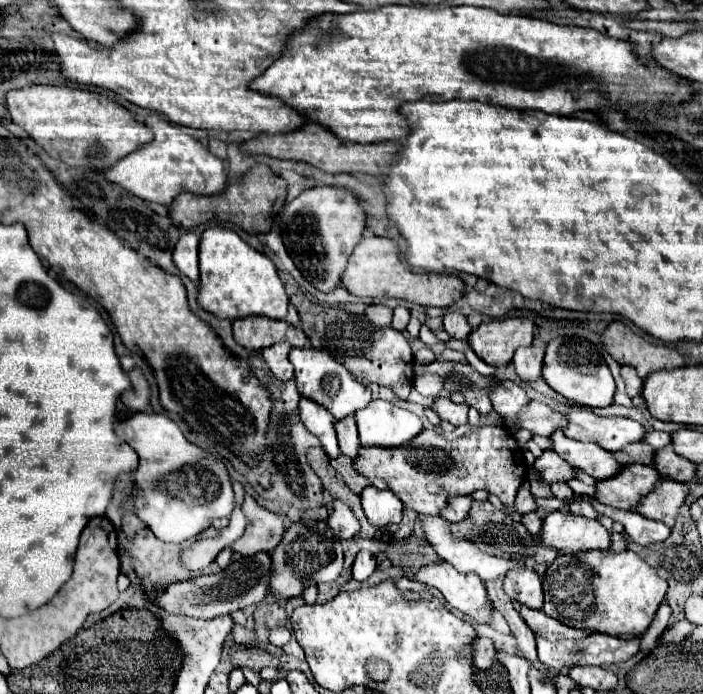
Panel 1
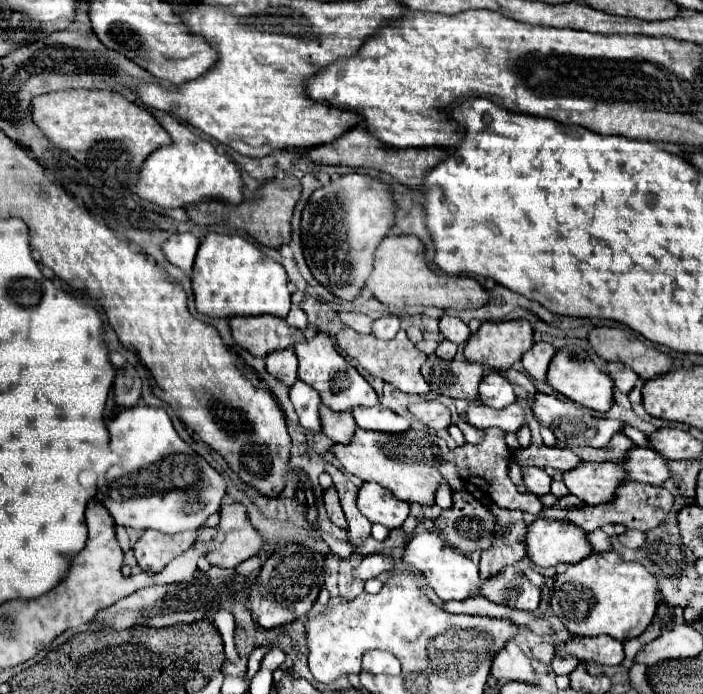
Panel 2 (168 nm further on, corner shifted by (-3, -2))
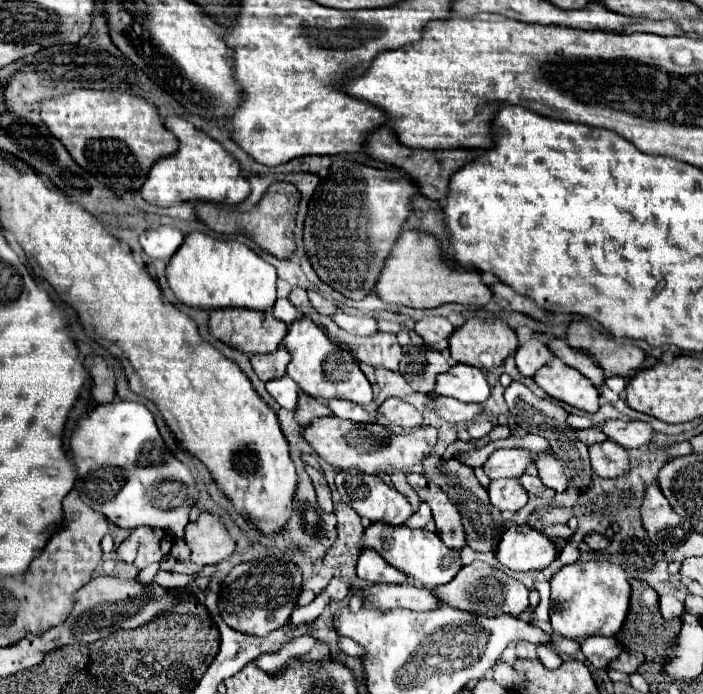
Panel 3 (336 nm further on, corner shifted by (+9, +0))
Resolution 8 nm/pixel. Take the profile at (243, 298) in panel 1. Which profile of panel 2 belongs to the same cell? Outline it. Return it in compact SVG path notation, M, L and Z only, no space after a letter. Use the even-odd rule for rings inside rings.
M208 233L204 237L192 271L192 289L196 297L196 309L210 317L286 317L290 311L290 291L284 267L266 257L256 245L240 235Z

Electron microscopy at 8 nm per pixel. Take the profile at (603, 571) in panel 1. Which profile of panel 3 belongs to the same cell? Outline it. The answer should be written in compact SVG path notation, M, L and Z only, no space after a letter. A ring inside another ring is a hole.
M576 561L562 567L550 585L550 623L556 635L582 641L590 635L614 637L620 631L630 601L630 583L622 567L608 561Z

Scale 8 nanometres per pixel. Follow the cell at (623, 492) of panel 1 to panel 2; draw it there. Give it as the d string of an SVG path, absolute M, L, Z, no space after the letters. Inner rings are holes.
M582 463L576 469L566 471L562 479L568 491L586 505L602 505L610 503L616 497L616 489L624 483L624 473L626 473L624 467L618 463Z

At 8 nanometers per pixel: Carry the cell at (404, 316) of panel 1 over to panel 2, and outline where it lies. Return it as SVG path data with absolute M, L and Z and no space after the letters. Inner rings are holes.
M384 315L374 321L372 333L378 339L392 339L400 331L400 327L402 327L402 319L398 315Z

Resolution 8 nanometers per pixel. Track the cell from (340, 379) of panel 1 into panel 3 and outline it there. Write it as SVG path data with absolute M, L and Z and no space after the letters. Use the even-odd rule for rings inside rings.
M300 317L288 327L284 337L284 347L290 351L292 361L288 363L288 375L298 383L298 387L316 399L348 399L358 405L368 405L372 401L372 387L366 375L360 371L354 357L344 349L334 345L328 335L310 321L310 317Z

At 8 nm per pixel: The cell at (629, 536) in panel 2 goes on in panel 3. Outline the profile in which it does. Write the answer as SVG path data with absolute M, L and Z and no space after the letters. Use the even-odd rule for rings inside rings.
M588 533L588 535L584 537L584 543L586 543L590 549L600 551L600 549L606 549L606 547L608 547L610 539L608 539L608 537L602 537L600 533Z

